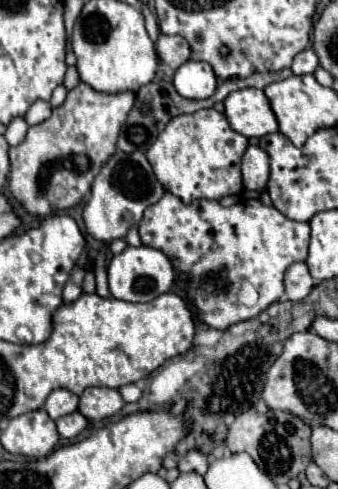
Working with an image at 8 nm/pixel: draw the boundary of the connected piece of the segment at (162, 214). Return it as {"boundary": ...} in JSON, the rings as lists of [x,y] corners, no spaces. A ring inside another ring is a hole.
{"boundary":[[[170,192],[146,208],[138,232],[142,244],[158,248],[170,258],[176,274],[188,274],[188,300],[194,304],[198,320],[214,330],[226,330],[240,320],[254,318],[272,302],[278,302],[284,294],[286,268],[306,260],[310,242],[306,222],[290,220],[260,200],[250,198],[226,208],[206,198],[184,204]],[[242,280],[250,280],[258,290],[258,302],[250,308],[238,302]]]}

